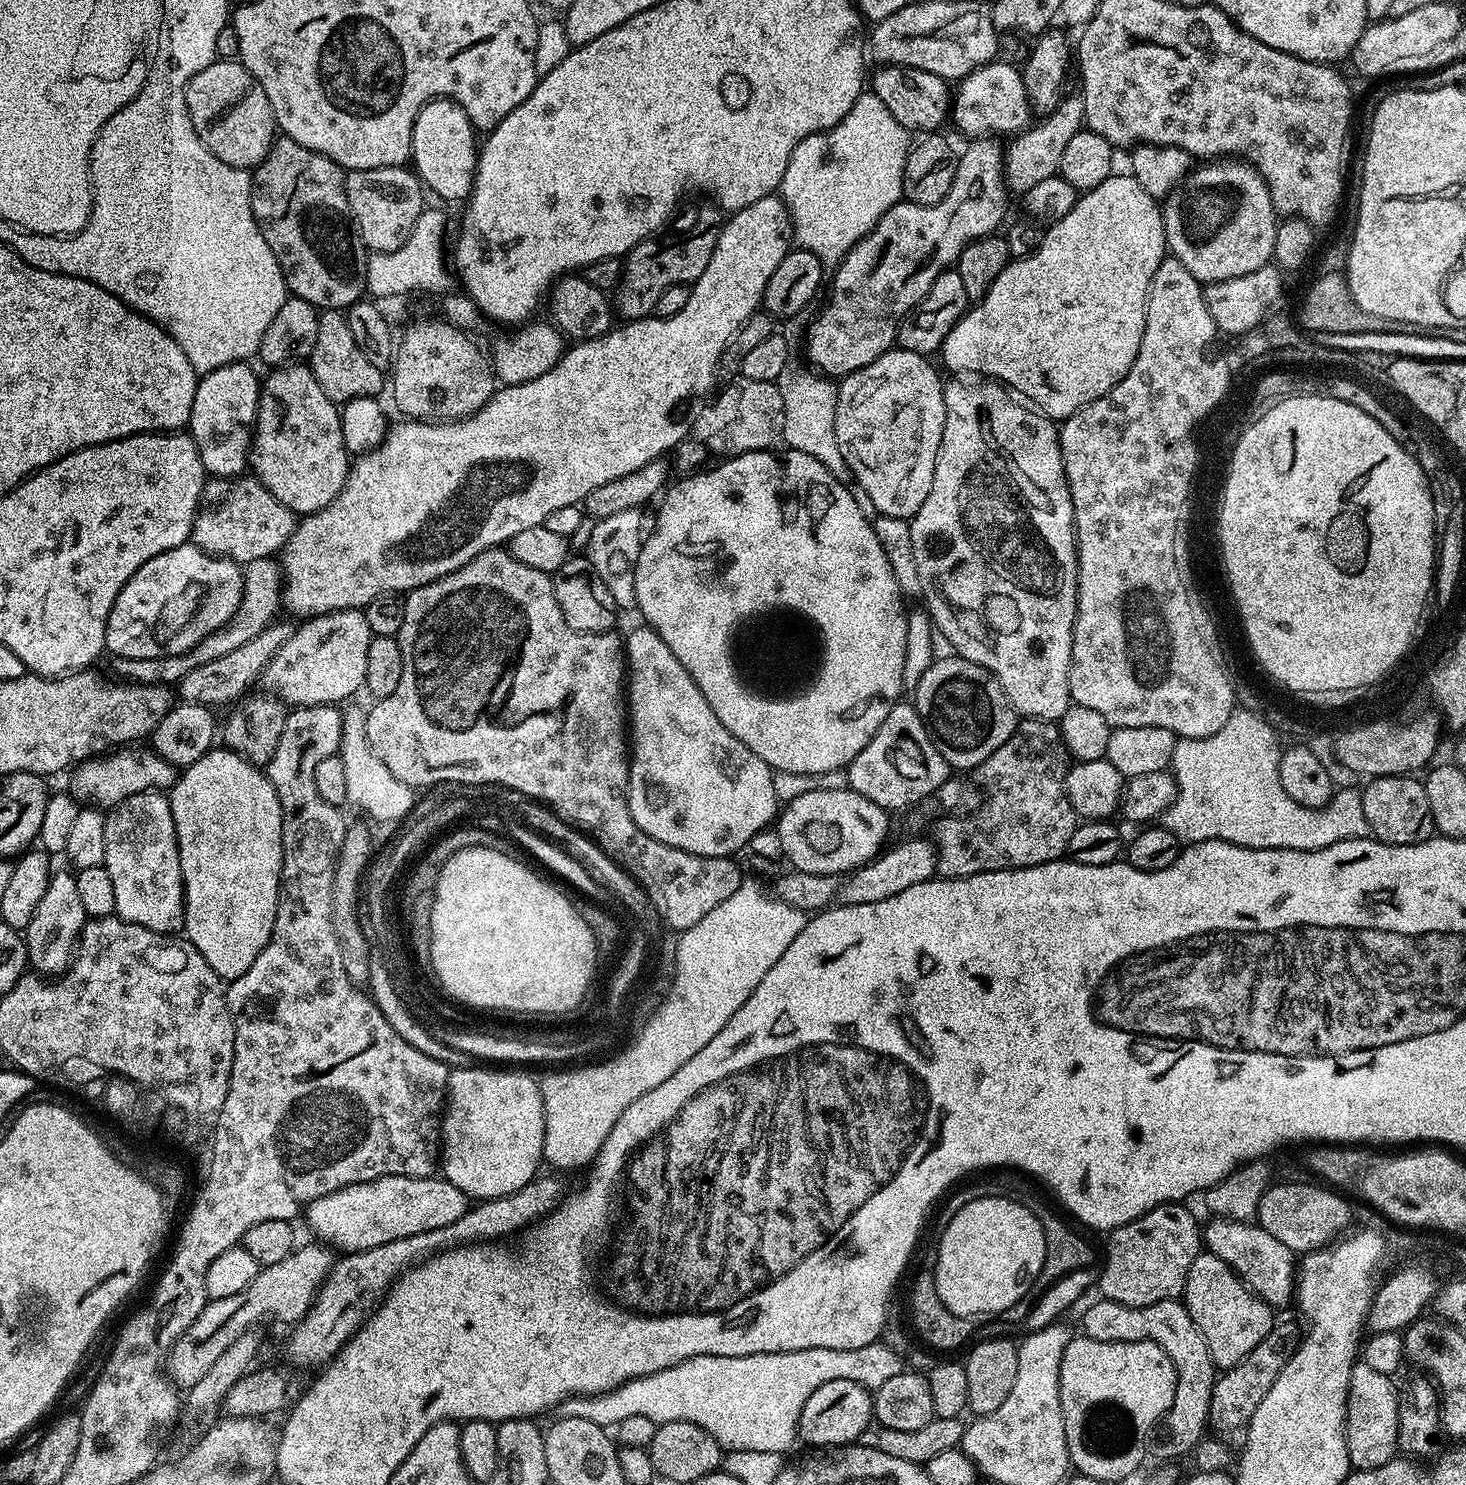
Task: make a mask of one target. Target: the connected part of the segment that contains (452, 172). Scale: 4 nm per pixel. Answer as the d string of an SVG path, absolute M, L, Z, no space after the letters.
M437 98L422 106L418 118L414 118L410 164L429 193L437 192L444 200L467 201L476 177L477 155L477 129L472 127L466 110L458 102Z

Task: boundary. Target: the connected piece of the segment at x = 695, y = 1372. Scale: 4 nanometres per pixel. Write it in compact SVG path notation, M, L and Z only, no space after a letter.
M884 1343L858 1346L858 1350L811 1348L793 1352L763 1352L753 1356L695 1356L673 1368L627 1380L625 1384L619 1384L614 1390L598 1396L571 1397L559 1405L558 1412L566 1418L586 1418L586 1422L605 1426L618 1425L622 1418L630 1418L630 1414L642 1414L657 1426L666 1422L694 1422L694 1426L702 1426L702 1430L711 1434L720 1443L721 1449L776 1451L784 1454L792 1443L797 1443L796 1427L802 1406L806 1406L806 1398L810 1398L818 1386L834 1382L834 1378L846 1378L850 1382L858 1382L863 1388L875 1390L881 1388L889 1378L894 1378L894 1374L905 1371L906 1364L900 1361L899 1354Z

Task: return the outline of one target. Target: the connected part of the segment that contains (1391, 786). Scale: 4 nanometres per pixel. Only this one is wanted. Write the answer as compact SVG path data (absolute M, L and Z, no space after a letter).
M1415 775L1374 776L1362 788L1362 811L1366 814L1368 831L1382 844L1417 844L1432 839L1434 825L1430 814L1430 798L1426 798L1424 780Z

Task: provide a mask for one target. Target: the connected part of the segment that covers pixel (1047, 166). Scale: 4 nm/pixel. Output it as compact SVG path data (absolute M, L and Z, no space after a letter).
M1065 95L1056 111L1040 122L1037 128L1029 127L1009 139L1012 141L1004 148L1004 179L1013 193L1026 193L1033 186L1038 186L1038 182L1059 173L1062 154L1070 138L1074 138L1084 124L1084 98L1083 95L1075 95Z

